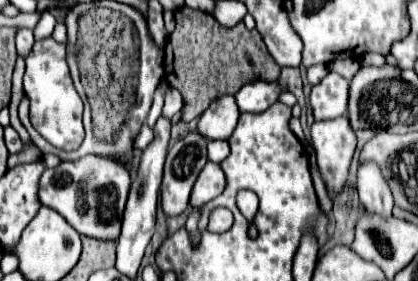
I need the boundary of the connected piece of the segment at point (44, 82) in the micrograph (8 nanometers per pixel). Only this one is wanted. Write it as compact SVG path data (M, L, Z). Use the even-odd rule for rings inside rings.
M52 36L34 44L34 50L26 58L24 92L30 98L30 122L32 126L56 148L76 150L84 140L82 128L82 100L74 90L70 70L66 64L66 44L56 42Z

